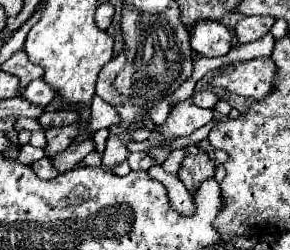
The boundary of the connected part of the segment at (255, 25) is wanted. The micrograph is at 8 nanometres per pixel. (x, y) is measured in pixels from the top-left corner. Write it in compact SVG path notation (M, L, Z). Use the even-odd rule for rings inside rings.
M244 17L238 25L236 25L236 37L238 43L248 43L248 41L256 41L260 37L264 37L272 25L274 25L274 17Z

